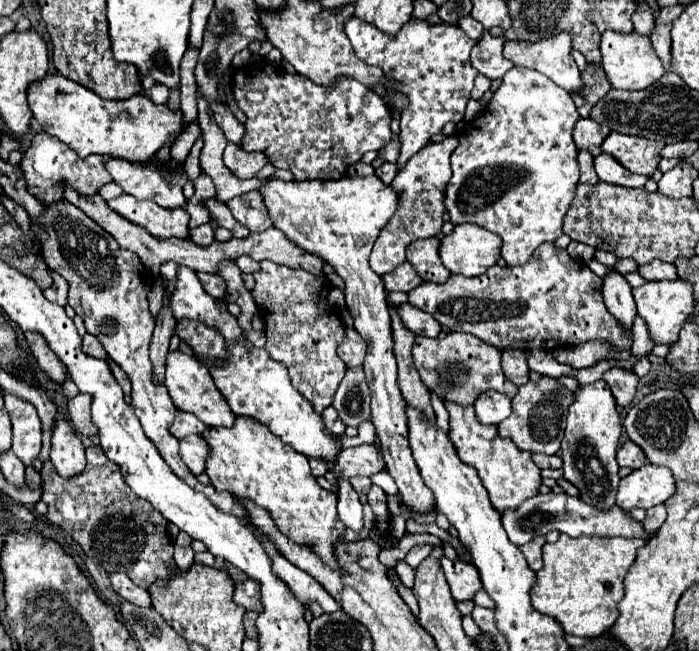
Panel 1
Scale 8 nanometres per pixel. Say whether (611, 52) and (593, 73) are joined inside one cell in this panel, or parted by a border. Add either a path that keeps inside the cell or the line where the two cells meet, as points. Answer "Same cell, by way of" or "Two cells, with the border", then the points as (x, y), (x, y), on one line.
Two cells, with the border (602, 60), (605, 73), (608, 77), (608, 82), (612, 85), (612, 88)

